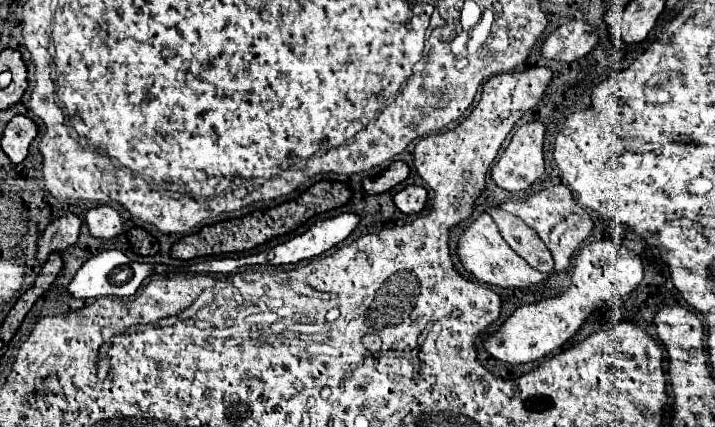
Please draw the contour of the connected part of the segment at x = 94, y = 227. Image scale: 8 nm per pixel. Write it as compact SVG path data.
M98 205L90 209L84 217L88 231L92 237L98 239L112 239L122 231L122 217L108 205Z

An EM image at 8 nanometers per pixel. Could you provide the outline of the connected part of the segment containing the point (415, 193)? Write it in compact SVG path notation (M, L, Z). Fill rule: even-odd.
M408 185L394 195L394 205L406 215L408 213L420 213L426 205L426 197L428 197L428 193L422 187Z

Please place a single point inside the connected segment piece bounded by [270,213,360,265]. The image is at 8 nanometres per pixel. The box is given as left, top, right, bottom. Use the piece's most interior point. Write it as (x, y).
(323, 235)

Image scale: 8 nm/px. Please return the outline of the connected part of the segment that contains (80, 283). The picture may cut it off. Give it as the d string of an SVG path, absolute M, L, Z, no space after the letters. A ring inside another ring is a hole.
M112 249L112 251L102 251L88 259L74 279L68 285L68 293L76 299L98 299L98 297L132 297L142 281L148 277L148 265L146 263L134 263L130 261L122 251Z

